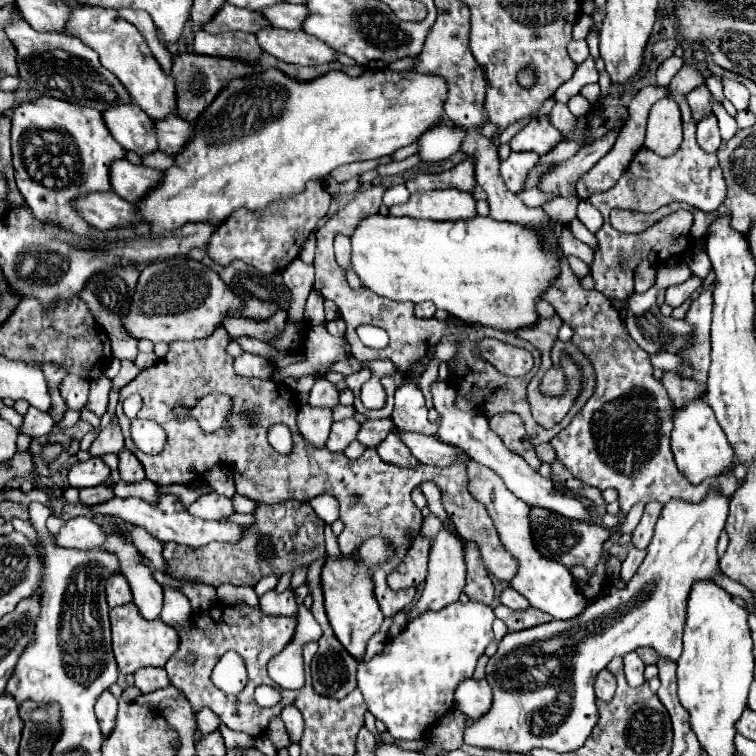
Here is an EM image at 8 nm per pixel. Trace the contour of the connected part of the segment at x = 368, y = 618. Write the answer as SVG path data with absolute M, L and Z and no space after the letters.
M374 536L358 546L356 552L350 556L338 556L338 558L326 558L322 566L322 592L324 592L324 606L326 606L326 616L330 620L330 626L336 634L336 638L342 642L342 646L356 658L360 660L366 642L378 628L382 626L382 610L376 604L374 596L374 582L372 582L372 570L388 562L396 554L394 546L390 540L384 540L380 536Z

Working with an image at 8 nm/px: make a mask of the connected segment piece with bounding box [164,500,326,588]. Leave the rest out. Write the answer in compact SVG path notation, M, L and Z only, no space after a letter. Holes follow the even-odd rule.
M298 500L274 506L258 504L254 510L254 524L244 526L244 534L236 544L210 542L202 548L186 548L174 542L164 544L164 560L168 562L168 574L172 578L190 578L214 588L226 582L234 586L254 586L262 576L292 574L296 568L310 566L324 554L324 520L318 518L306 502ZM246 578L252 578L252 582L246 582Z

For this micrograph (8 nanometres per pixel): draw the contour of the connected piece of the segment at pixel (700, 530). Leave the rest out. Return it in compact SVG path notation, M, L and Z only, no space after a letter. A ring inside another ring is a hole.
M710 488L702 502L666 502L656 522L652 542L646 548L648 554L624 590L616 590L616 586L608 588L596 598L596 602L590 602L576 620L552 620L522 632L508 632L486 666L486 680L492 686L494 704L486 716L464 730L464 742L478 748L496 748L520 754L528 754L532 748L572 752L584 744L596 726L598 710L594 704L594 678L612 658L624 656L640 646L652 646L660 656L678 660L682 654L682 628L692 582L722 574L716 556L716 542L726 526L728 504L730 498L720 494L718 488ZM604 616L614 616L614 622L602 626ZM586 622L600 622L600 630L588 632L588 636L574 648L574 656L564 664L570 672L570 688L568 704L562 708L558 696L566 690L560 688L564 680L548 680L544 684L536 682L530 670L524 668L518 652L534 642L566 634Z

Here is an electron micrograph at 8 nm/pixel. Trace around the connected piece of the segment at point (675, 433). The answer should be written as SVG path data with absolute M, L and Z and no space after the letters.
M696 398L688 402L684 408L674 408L674 430L672 430L672 452L678 470L692 482L700 484L704 478L718 476L726 472L732 466L734 452L728 446L726 434L722 432L720 424L716 422L716 416L712 408L702 400Z

